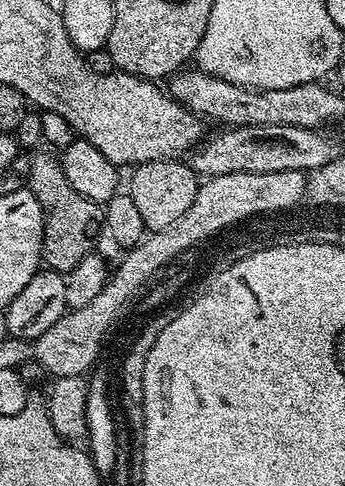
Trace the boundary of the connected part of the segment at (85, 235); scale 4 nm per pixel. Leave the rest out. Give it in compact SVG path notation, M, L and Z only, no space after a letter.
M55 154L36 155L32 159L32 164L28 167L27 190L31 191L33 197L38 201L38 205L44 214L44 247L40 251L40 258L43 266L50 271L59 271L61 273L70 272L82 257L93 254L96 238L102 235L104 227L104 208L101 204L90 201L66 181L66 173L62 173L62 165Z

